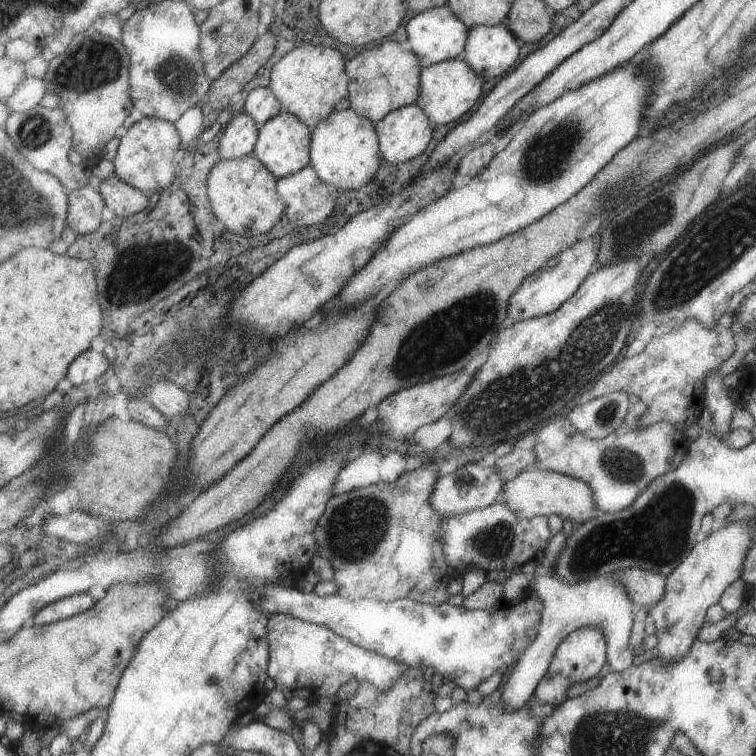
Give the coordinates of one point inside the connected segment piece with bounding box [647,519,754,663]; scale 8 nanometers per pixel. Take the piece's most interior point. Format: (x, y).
(696, 583)

